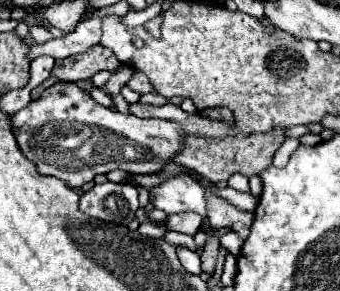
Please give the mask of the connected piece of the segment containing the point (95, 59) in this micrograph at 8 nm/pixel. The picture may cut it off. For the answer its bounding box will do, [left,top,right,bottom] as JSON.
[51,45,121,81]

